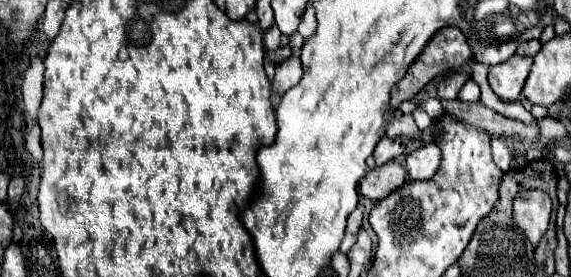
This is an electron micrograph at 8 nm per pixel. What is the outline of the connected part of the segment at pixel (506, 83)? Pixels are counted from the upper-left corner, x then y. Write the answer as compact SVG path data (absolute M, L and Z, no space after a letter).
M513 55L509 61L503 61L489 69L489 85L499 95L501 101L519 99L531 65L533 65L533 57Z

